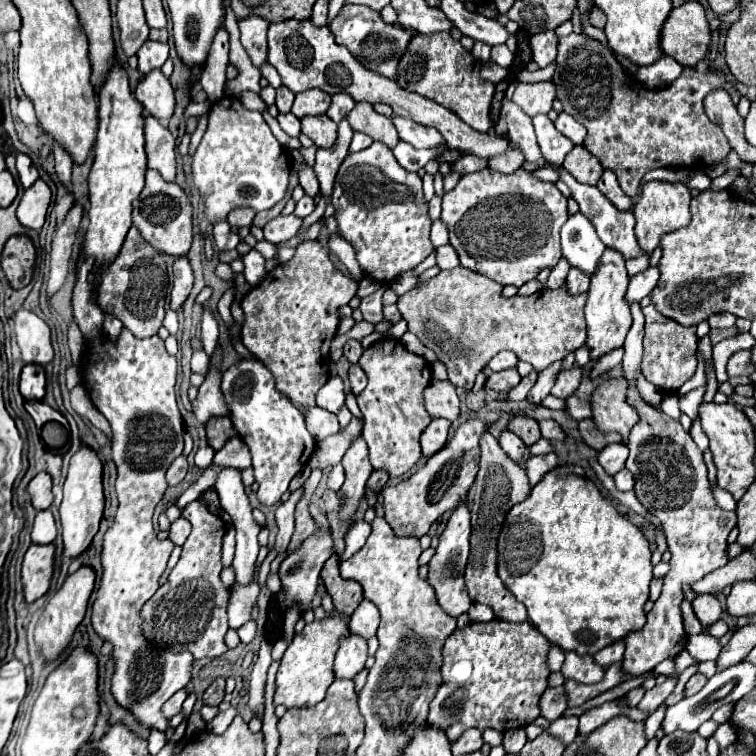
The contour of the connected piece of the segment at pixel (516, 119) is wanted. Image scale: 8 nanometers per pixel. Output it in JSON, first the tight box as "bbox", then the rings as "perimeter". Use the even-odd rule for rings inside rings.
{"bbox":[502,100,548,166],"perimeter":[[[506,100],[502,102],[502,116],[508,122],[508,138],[518,144],[526,156],[526,160],[530,162],[538,162],[540,166],[548,166],[540,154],[540,148],[536,144],[536,136],[534,136],[534,126],[532,126],[532,118],[528,114],[524,114],[514,102]]]}

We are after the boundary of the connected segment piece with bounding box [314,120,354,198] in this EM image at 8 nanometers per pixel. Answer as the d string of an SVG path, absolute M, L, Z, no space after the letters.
M342 120L338 124L338 140L336 140L336 144L332 148L318 148L318 152L316 152L314 172L318 176L320 194L324 198L332 196L334 178L336 178L336 172L338 172L340 164L348 156L348 146L350 146L352 134L354 134L354 130L350 128L350 124L346 120Z

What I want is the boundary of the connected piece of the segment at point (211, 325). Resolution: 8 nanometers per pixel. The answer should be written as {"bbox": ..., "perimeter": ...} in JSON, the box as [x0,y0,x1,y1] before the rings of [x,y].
{"bbox":[202,312,218,356],"perimeter":[[[204,312],[204,318],[202,318],[202,346],[204,346],[208,356],[214,356],[216,340],[218,340],[218,322],[210,312]]]}

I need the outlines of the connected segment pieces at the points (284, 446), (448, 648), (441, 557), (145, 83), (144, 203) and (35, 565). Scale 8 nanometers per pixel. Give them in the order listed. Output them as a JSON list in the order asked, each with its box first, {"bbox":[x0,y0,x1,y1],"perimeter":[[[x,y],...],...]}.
[{"bbox":[222,364,316,506],"perimeter":[[[264,364],[232,366],[222,376],[222,394],[228,404],[230,420],[238,436],[246,442],[252,454],[254,480],[258,482],[256,496],[264,506],[280,504],[280,496],[288,490],[290,480],[304,468],[316,448],[316,440],[306,430],[302,414],[280,396],[270,370]]]},{"bbox":[428,620,550,742],"perimeter":[[[492,620],[492,622],[480,622],[480,624],[468,624],[466,628],[456,628],[444,648],[444,664],[442,664],[442,686],[438,688],[434,700],[430,702],[430,714],[428,722],[444,730],[448,740],[454,742],[460,738],[460,734],[468,728],[476,728],[484,732],[486,728],[494,728],[498,732],[506,732],[510,728],[520,728],[524,724],[534,722],[540,716],[538,700],[542,692],[548,688],[548,676],[550,668],[546,664],[548,650],[550,650],[550,640],[544,638],[530,622],[522,624],[508,624],[502,620]]]},{"bbox":[428,504,472,618],"perimeter":[[[460,504],[454,514],[450,516],[448,524],[446,524],[446,530],[442,532],[440,536],[440,544],[436,548],[436,554],[432,556],[428,568],[428,582],[434,586],[436,590],[436,598],[442,606],[442,610],[454,618],[458,618],[460,614],[466,614],[468,608],[472,606],[472,600],[466,592],[466,584],[464,584],[464,568],[466,568],[466,560],[468,560],[468,552],[470,552],[470,510],[468,510],[468,504]]]},{"bbox":[136,70,176,124],"perimeter":[[[152,70],[136,86],[136,100],[162,124],[166,124],[176,108],[174,90],[160,70]]]},{"bbox":[134,172,192,256],"perimeter":[[[146,172],[146,186],[134,200],[134,224],[146,242],[170,256],[186,256],[192,246],[192,206],[186,192],[176,182],[166,182],[158,172]]]},{"bbox":[22,544,54,604],"perimeter":[[[32,544],[22,562],[22,592],[30,604],[46,594],[54,566],[54,544]]]}]

